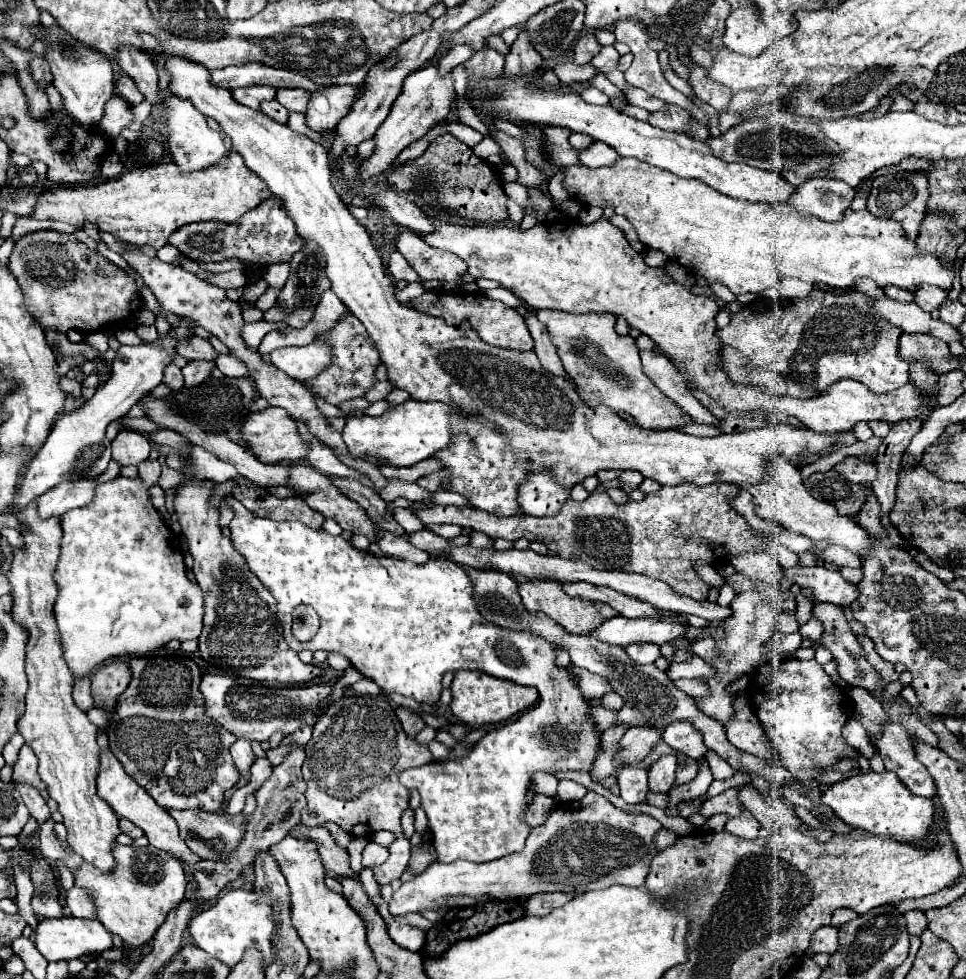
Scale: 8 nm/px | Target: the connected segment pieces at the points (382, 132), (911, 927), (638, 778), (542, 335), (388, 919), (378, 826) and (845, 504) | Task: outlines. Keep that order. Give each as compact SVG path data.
M433 65L417 69L415 73L411 73L403 83L403 91L397 97L397 101L393 103L391 113L379 125L379 129L377 129L377 133L373 137L375 143L377 143L377 149L369 159L363 161L361 177L367 179L367 177L381 175L397 159L397 155L407 145L411 145L413 141L425 137L431 127L443 123L449 117L451 103L455 101L455 97L457 97L457 93L455 93L455 87L453 87L453 73L441 75L439 69L433 67Z
M907 911L905 919L907 919L907 931L911 937L913 935L919 937L927 929L927 919L925 919L923 911Z
M623 769L617 775L619 789L621 789L621 799L627 803L643 803L645 795L649 791L647 787L647 771L643 769Z
M527 313L525 315L525 321L527 321L527 327L531 331L531 337L535 341L535 355L539 357L541 365L551 371L553 375L559 375L559 377L565 377L569 379L567 371L561 367L561 359L557 355L557 347L553 347L551 339L549 339L549 333L545 331L545 325L541 321L537 321L535 313Z
M381 885L381 895L385 897L385 903L379 907L379 913L381 913L381 917L383 917L385 923L387 923L387 933L391 935L391 939L393 939L397 945L401 945L401 947L405 947L405 949L409 949L409 951L419 951L421 945L423 945L423 941L425 941L425 933L423 933L421 929L409 927L409 925L405 925L405 923L397 921L395 917L391 917L389 909L387 909L387 899L389 899L391 893L393 893L393 889L391 889L389 885Z
M359 695L359 697L341 697L325 711L325 715L319 717L319 721L313 727L313 737L305 745L305 753L307 753L307 759L303 763L303 779L307 783L307 791L305 791L307 807L305 811L301 811L301 821L305 825L323 825L331 821L331 823L337 823L343 831L347 831L353 837L371 837L375 831L381 831L381 829L393 831L397 839L391 843L391 849L389 849L391 855L385 863L373 867L373 873L377 883L391 881L391 879L381 879L385 875L379 875L379 873L391 873L395 877L399 871L403 873L411 859L409 857L411 845L401 831L399 819L401 819L401 813L407 809L411 795L405 787L401 787L399 773L409 767L417 767L417 765L425 765L427 761L433 761L427 745L419 745L415 739L409 739L405 735L399 719L395 717L395 709L387 703L385 695L379 695L379 697Z
M833 469L825 473L813 473L803 483L815 499L833 503L833 507L837 507L837 511L847 517L855 517L869 497L869 487L849 483L841 473Z

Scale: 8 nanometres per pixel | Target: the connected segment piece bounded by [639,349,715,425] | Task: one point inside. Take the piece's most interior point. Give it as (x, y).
(655, 364)

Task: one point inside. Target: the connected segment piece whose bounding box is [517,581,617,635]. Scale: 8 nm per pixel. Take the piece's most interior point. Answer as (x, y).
(579, 616)

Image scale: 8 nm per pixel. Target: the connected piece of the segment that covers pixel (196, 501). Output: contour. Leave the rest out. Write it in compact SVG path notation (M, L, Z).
M191 459L185 461L185 481L175 489L175 513L183 535L189 543L189 553L195 559L193 573L203 591L205 619L199 637L199 655L231 673L255 681L275 681L279 685L303 685L319 677L315 665L305 665L295 651L289 649L281 635L277 619L277 601L269 589L245 567L245 557L235 551L231 539L223 537L219 525L219 509L211 505L215 481L197 479L191 475Z

